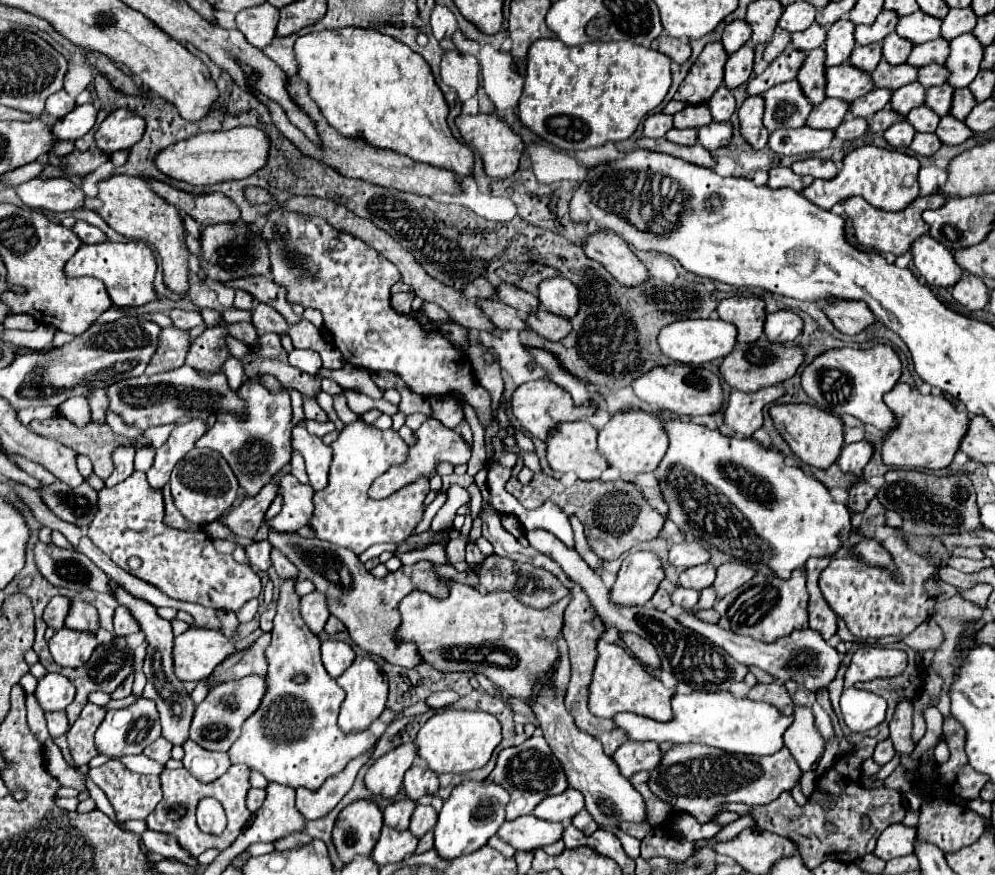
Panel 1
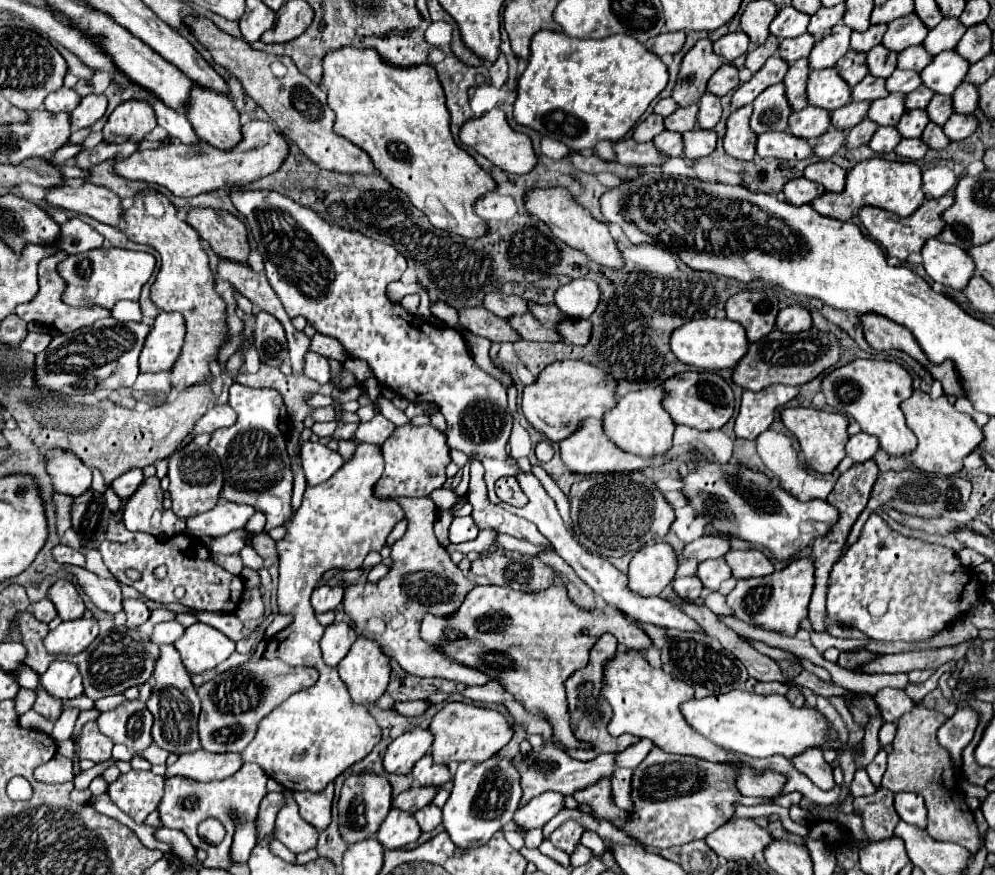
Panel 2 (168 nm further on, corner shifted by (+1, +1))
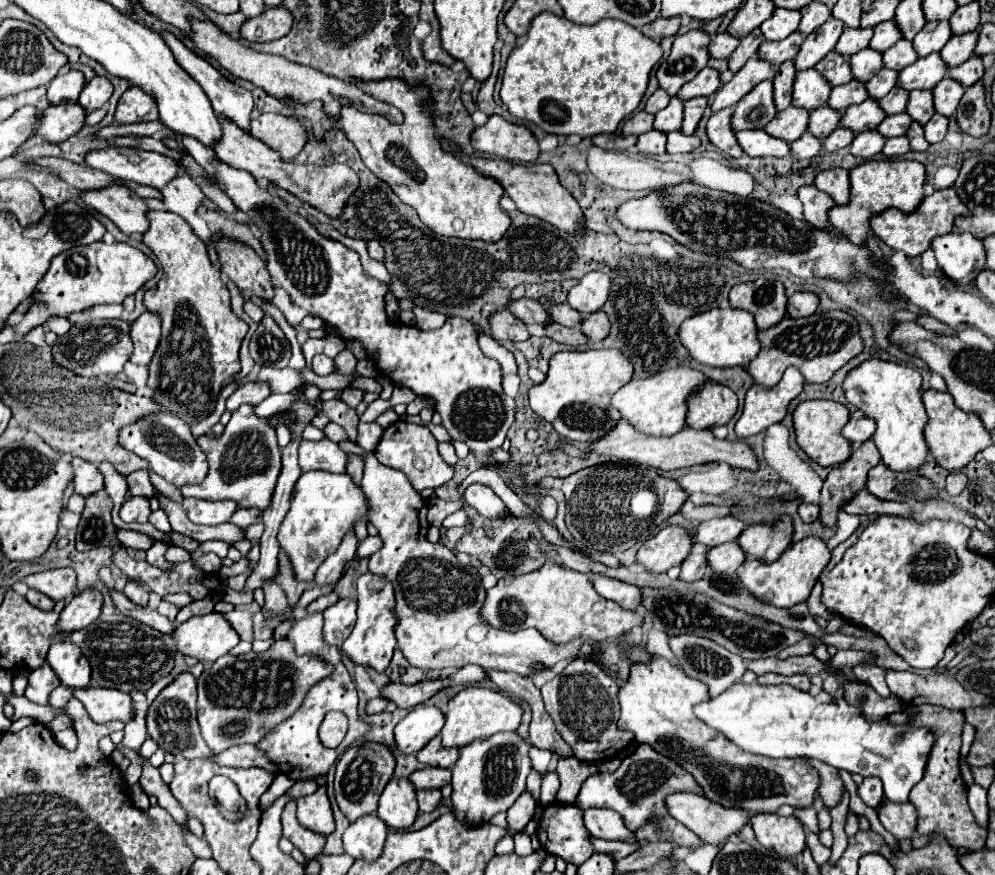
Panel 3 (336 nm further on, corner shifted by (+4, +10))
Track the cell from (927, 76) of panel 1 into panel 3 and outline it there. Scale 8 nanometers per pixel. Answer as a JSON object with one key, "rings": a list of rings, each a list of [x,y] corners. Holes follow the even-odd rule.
{"rings":[[[883,68],[881,72],[877,72],[877,74],[865,84],[867,96],[869,96],[871,100],[881,100],[881,96],[885,96],[885,94],[895,86],[895,82],[897,82],[897,72],[889,70],[889,68]]]}

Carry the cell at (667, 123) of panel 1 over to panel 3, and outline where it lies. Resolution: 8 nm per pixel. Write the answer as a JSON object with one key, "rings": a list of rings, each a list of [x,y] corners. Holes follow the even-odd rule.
{"rings":[[[637,112],[623,124],[623,134],[639,136],[639,134],[649,132],[649,130],[653,130],[653,116],[647,112]]]}

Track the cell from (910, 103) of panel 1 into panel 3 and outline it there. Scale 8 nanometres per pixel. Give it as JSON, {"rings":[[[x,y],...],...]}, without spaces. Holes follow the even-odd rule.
{"rings":[[[865,100],[859,106],[847,108],[841,116],[841,126],[851,130],[853,134],[865,132],[865,130],[875,130],[877,124],[881,124],[881,120],[885,118],[885,114],[881,112],[881,108],[877,108],[877,100]]]}

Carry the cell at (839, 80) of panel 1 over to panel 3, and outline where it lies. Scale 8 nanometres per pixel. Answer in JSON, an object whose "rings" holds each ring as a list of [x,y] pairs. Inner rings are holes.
{"rings":[[[809,68],[809,70],[795,74],[791,104],[811,112],[827,102],[829,92],[831,92],[831,88],[829,88],[829,84],[825,84],[825,80],[821,80],[821,74],[815,68]]]}

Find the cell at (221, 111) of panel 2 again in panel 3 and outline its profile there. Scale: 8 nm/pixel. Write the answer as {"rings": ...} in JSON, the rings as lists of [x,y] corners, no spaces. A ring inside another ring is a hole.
{"rings":[[[221,120],[221,126],[225,128],[225,136],[221,138],[221,144],[217,144],[215,154],[225,164],[229,164],[229,166],[233,166],[237,170],[249,172],[255,180],[265,178],[267,182],[275,184],[277,188],[283,188],[283,190],[291,192],[293,196],[297,196],[301,202],[321,210],[329,218],[339,218],[343,214],[343,208],[347,206],[349,196],[359,188],[359,176],[345,164],[329,164],[329,166],[291,164],[291,162],[281,160],[279,152],[271,150],[261,140],[255,140],[251,134],[241,132],[241,128],[229,124],[227,120]]]}

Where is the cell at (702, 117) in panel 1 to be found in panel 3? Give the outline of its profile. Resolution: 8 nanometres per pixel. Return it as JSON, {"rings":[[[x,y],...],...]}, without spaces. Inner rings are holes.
{"rings":[[[673,96],[669,106],[655,114],[655,130],[665,132],[665,134],[679,130],[681,128],[681,116],[683,116],[683,102]]]}

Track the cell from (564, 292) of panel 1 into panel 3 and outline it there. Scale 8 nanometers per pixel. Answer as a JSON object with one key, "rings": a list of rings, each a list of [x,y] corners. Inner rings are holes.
{"rings":[[[589,272],[571,292],[569,292],[569,304],[581,312],[583,316],[589,316],[607,302],[611,290],[611,280],[603,272]]]}

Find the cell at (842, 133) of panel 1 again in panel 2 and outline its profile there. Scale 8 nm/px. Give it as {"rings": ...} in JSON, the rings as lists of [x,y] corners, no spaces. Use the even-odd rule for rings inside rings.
{"rings":[[[830,127],[822,137],[818,137],[816,141],[812,141],[814,155],[818,155],[820,159],[828,159],[828,157],[832,157],[832,155],[846,143],[846,137],[848,137],[848,131]]]}

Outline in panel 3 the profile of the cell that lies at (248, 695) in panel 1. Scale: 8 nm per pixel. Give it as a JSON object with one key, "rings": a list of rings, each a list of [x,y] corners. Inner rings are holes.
{"rings":[[[283,638],[275,640],[267,652],[245,656],[223,656],[203,670],[197,680],[199,690],[199,726],[207,746],[223,752],[235,744],[257,744],[277,724],[293,716],[309,688],[327,678],[333,664],[319,656],[297,656],[293,644]]]}

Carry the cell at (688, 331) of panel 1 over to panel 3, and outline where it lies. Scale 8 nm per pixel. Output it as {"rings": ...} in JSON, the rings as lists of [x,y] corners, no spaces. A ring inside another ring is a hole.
{"rings":[[[715,308],[703,314],[697,314],[679,328],[681,342],[685,342],[685,348],[689,354],[707,366],[719,366],[719,368],[731,368],[741,366],[747,368],[749,362],[759,354],[759,340],[757,340],[757,326],[753,314],[747,310],[735,310],[735,308]]]}

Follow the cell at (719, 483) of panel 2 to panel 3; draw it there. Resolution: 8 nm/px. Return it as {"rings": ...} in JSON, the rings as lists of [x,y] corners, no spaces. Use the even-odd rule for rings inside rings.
{"rings":[[[803,502],[799,506],[799,516],[803,522],[815,522],[819,518],[819,506],[817,504],[807,504]]]}

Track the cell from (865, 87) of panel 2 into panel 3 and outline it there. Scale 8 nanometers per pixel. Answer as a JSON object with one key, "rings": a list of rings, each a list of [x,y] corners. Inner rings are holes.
{"rings":[[[843,84],[843,86],[837,86],[831,90],[831,96],[827,100],[827,106],[833,108],[833,110],[839,110],[843,112],[845,108],[853,106],[853,104],[861,104],[865,102],[867,96],[865,96],[865,84]]]}

